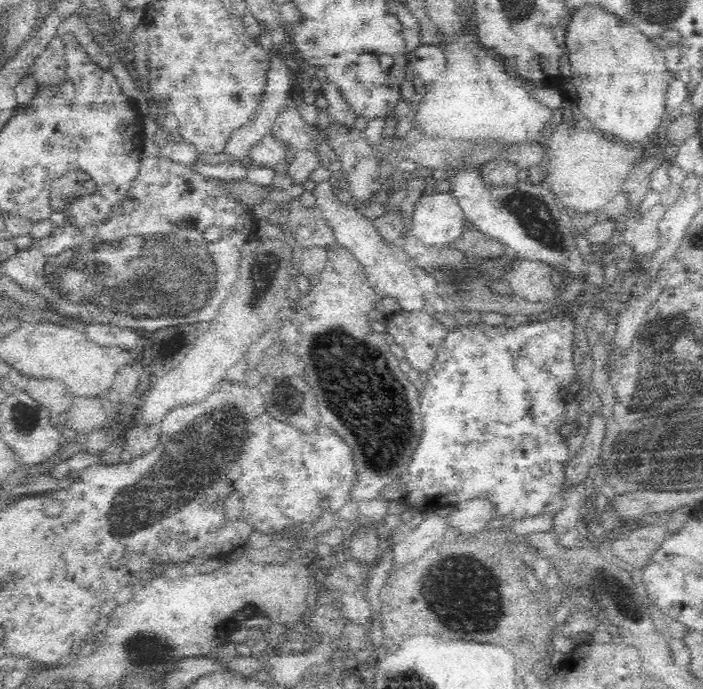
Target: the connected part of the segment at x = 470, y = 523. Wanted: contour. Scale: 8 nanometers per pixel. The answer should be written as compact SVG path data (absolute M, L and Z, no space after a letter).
M476 496L458 503L448 510L450 525L458 527L460 532L471 533L486 528L487 523L498 517L498 508L494 500L486 496Z

